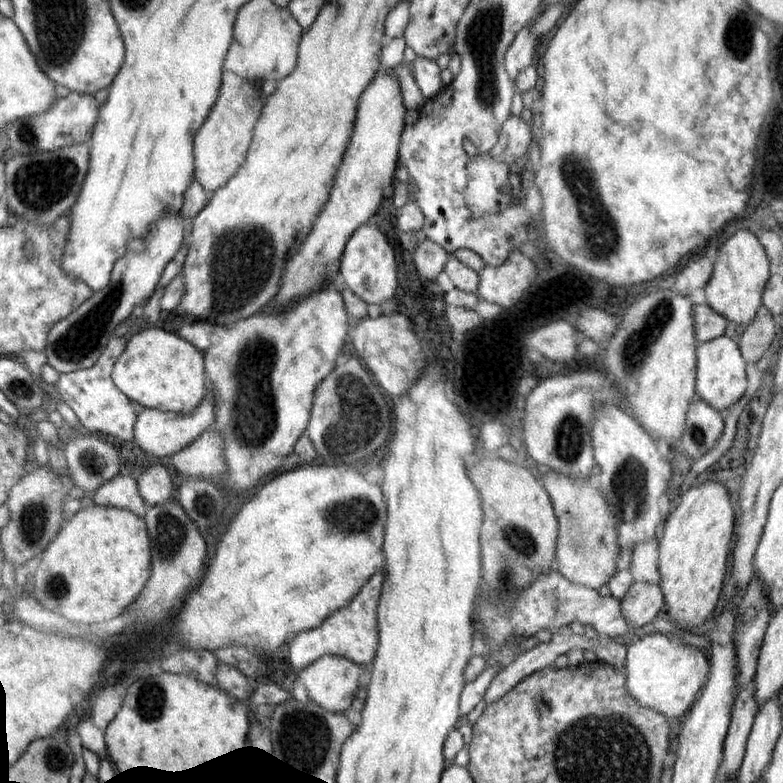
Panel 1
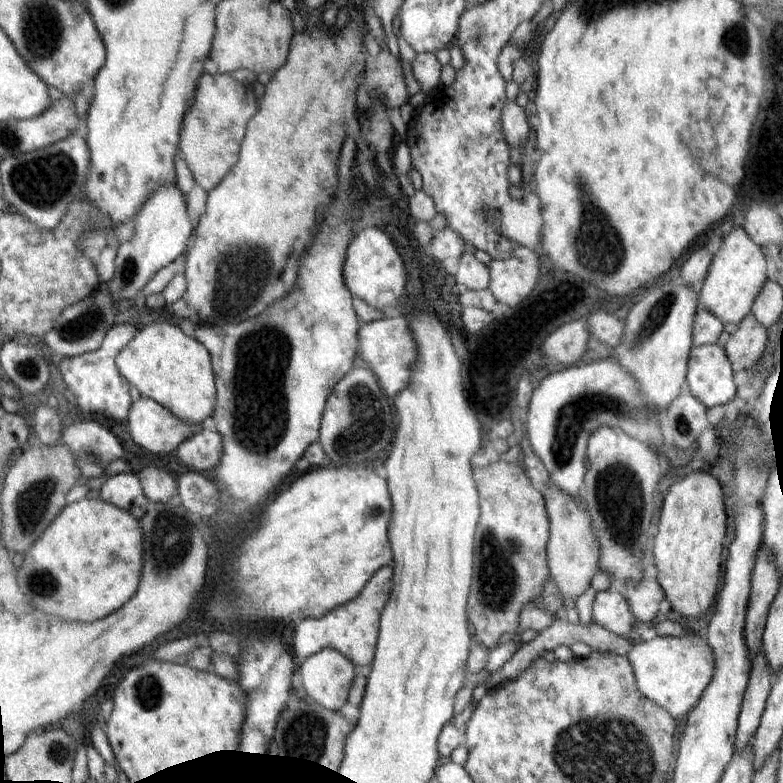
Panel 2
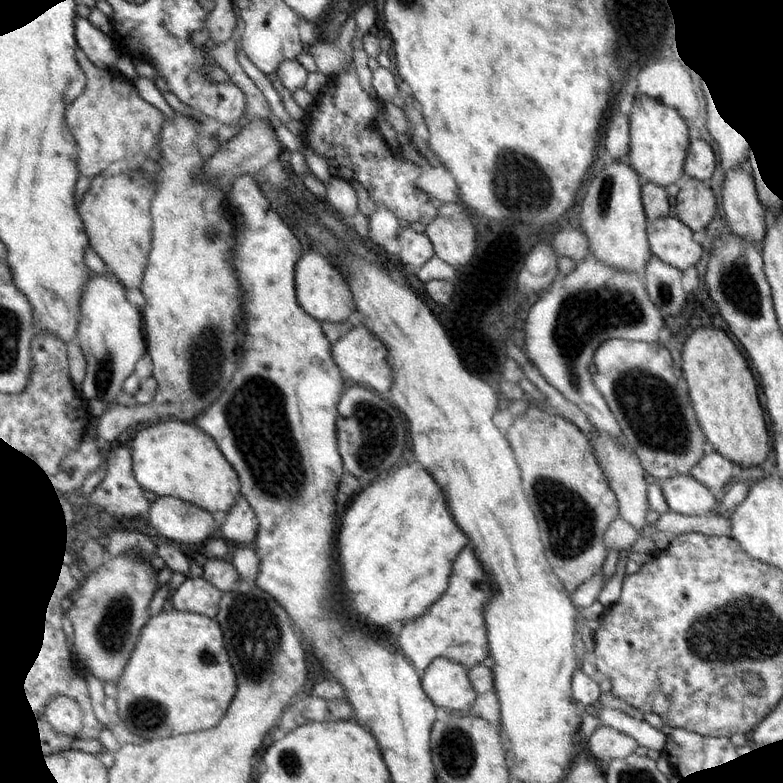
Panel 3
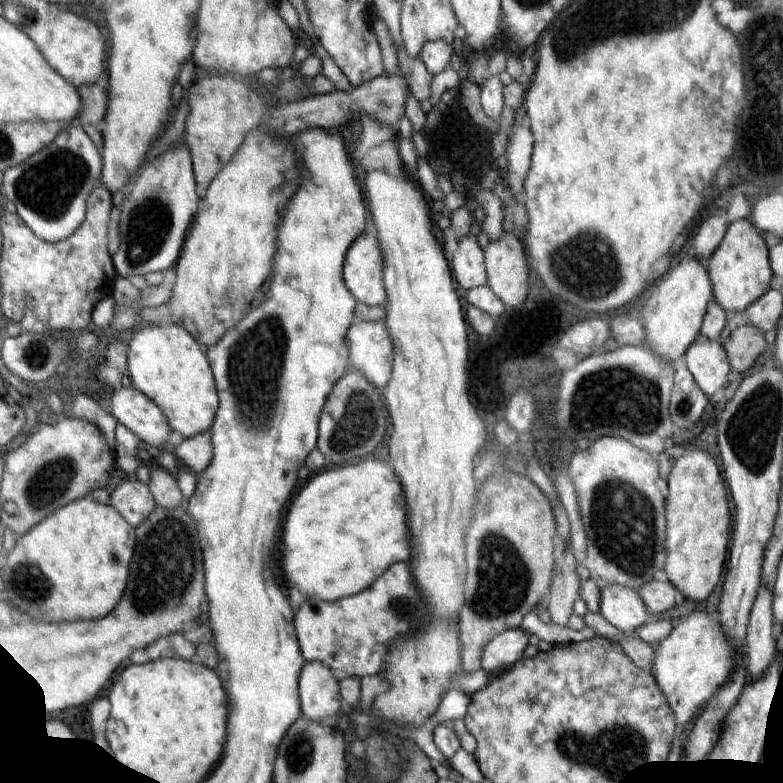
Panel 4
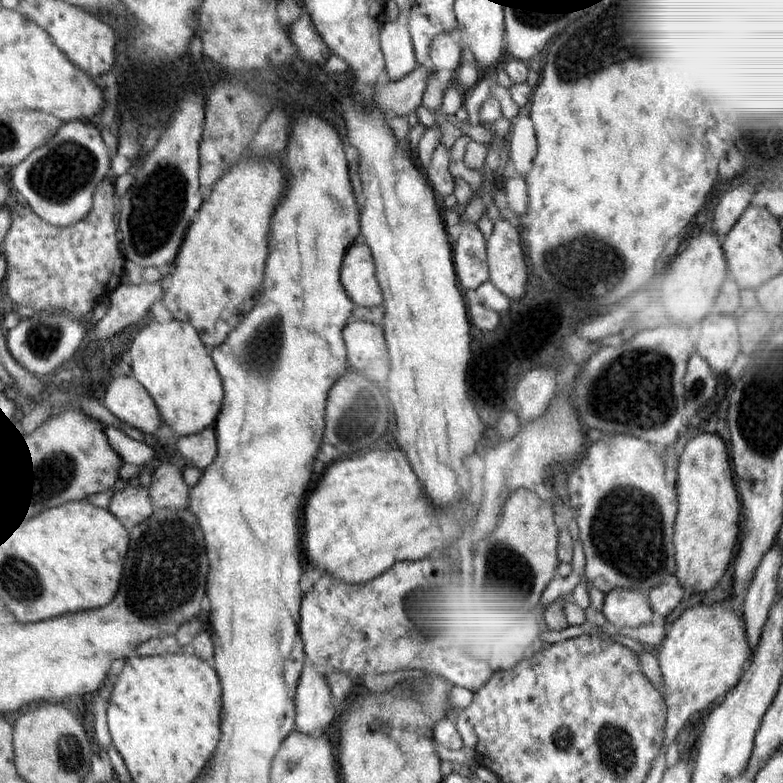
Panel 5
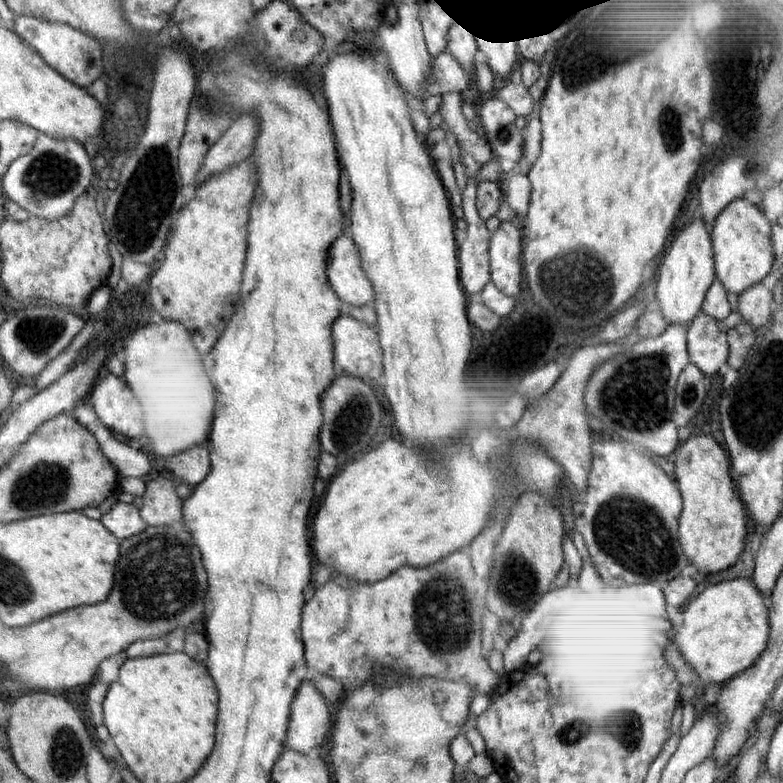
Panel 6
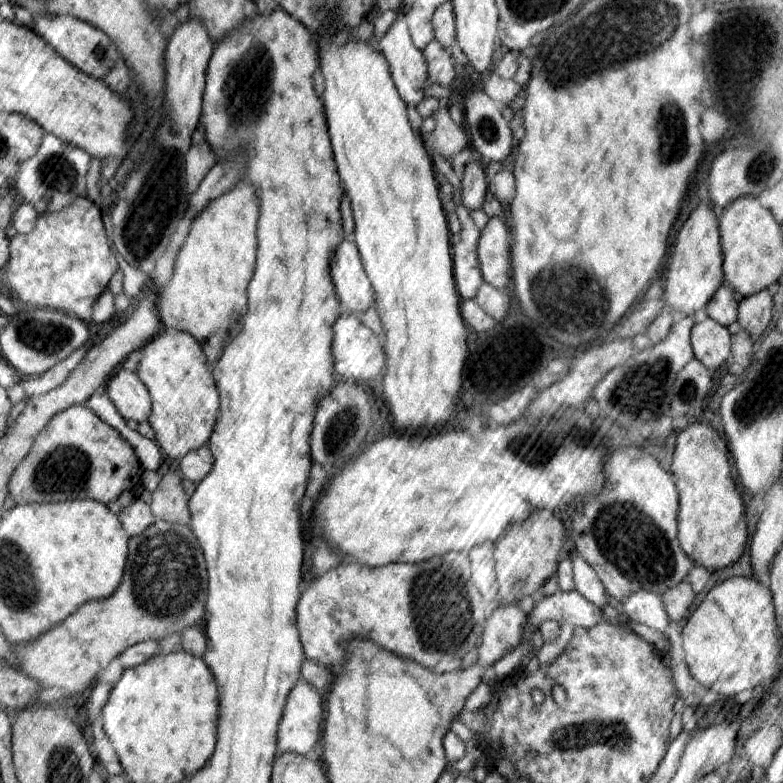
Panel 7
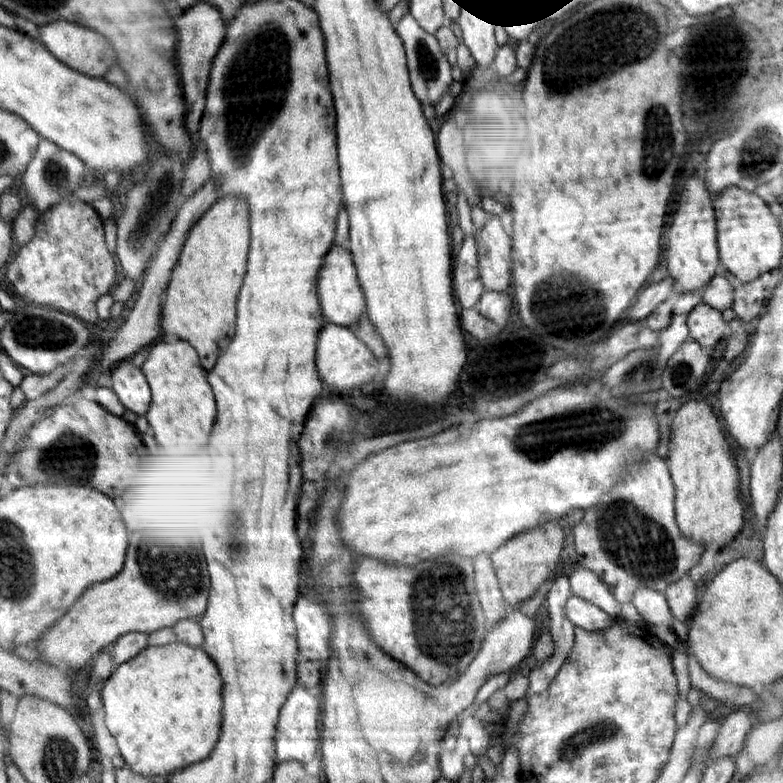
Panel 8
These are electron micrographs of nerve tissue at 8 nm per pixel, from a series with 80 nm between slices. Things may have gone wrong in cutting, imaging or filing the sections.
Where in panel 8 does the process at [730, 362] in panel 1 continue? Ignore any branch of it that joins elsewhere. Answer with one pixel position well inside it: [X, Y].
[706, 326]

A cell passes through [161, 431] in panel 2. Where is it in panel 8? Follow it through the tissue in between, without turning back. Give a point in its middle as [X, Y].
[131, 386]

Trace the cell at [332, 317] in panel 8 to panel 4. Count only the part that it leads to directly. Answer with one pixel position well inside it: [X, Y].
[365, 270]

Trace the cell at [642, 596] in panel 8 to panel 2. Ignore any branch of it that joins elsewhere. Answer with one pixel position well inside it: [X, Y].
[610, 609]

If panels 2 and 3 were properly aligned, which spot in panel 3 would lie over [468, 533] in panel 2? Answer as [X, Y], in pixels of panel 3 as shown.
[519, 489]

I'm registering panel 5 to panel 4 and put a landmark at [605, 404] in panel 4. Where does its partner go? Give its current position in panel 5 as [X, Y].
[612, 397]

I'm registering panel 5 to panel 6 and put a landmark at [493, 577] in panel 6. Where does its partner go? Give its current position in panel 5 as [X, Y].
[488, 578]

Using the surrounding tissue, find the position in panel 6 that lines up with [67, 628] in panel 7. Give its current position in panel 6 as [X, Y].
[60, 623]

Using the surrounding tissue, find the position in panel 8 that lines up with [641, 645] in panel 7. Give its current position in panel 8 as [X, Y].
[643, 644]

